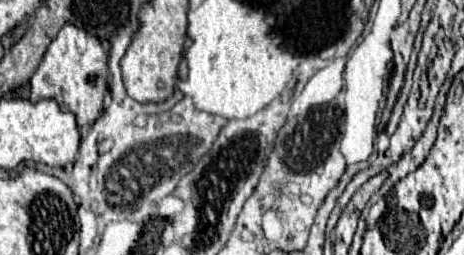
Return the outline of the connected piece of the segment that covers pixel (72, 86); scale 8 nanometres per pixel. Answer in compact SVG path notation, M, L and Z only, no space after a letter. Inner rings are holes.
M65 25L47 47L39 69L31 77L31 103L55 99L61 109L71 111L77 117L79 127L95 123L103 113L103 99L109 91L107 63L109 53L103 49L97 37L91 37L87 31L77 29L75 25Z

